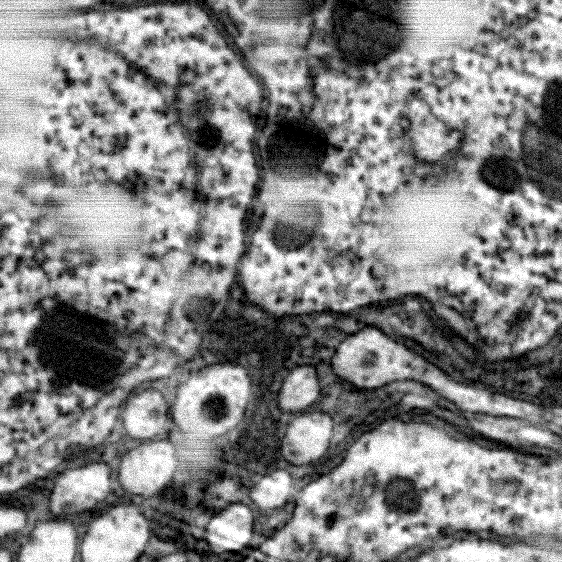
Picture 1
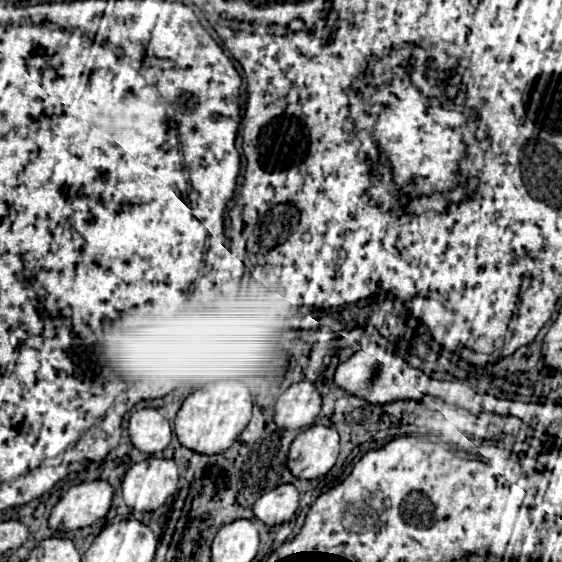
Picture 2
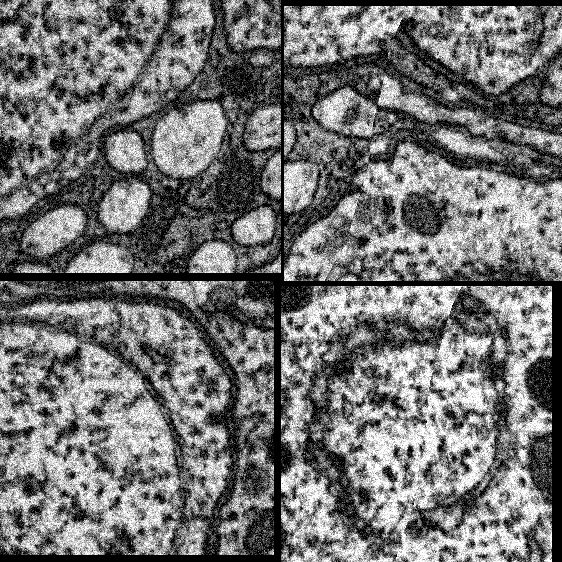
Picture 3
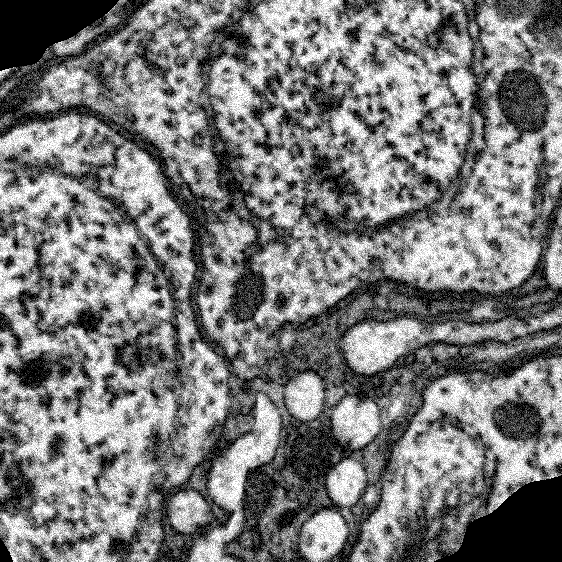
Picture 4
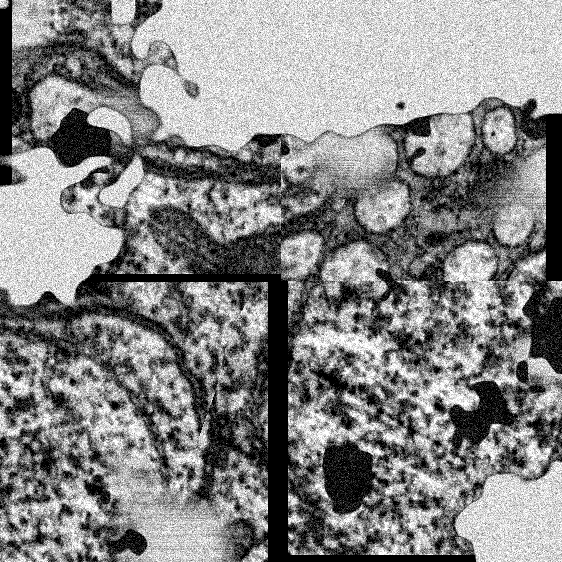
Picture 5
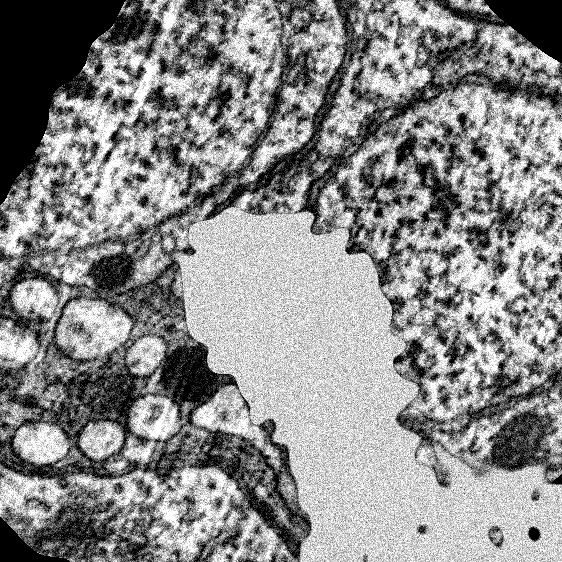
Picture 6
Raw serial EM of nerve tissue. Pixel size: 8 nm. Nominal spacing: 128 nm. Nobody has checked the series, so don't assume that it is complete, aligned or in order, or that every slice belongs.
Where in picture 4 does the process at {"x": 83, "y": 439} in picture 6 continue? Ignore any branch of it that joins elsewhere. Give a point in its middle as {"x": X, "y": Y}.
{"x": 347, "y": 480}

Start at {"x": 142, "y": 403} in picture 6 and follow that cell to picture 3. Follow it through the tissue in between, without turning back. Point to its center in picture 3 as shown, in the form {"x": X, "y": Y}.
{"x": 293, "y": 185}

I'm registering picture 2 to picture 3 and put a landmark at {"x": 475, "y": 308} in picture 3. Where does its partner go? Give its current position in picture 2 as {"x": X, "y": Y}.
{"x": 469, "y": 29}

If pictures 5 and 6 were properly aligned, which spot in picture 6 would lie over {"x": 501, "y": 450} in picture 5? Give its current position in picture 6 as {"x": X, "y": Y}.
{"x": 503, "y": 341}

